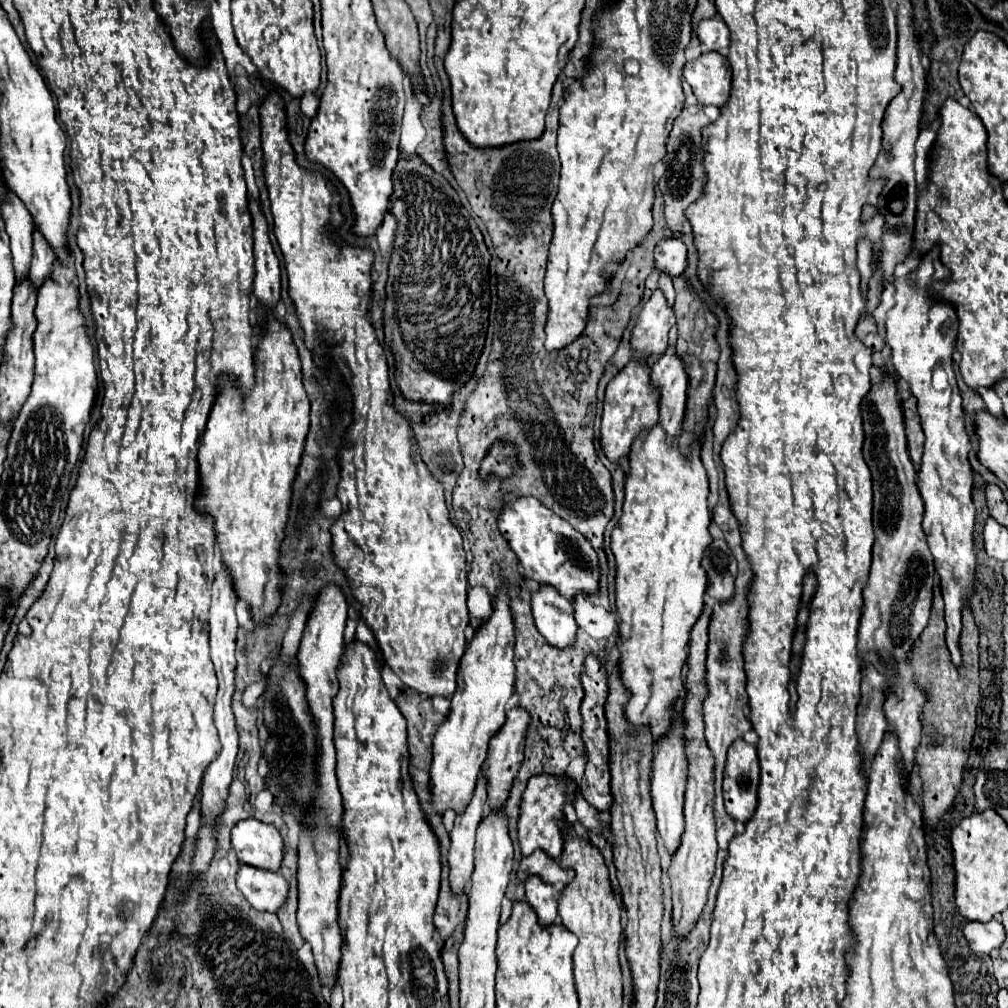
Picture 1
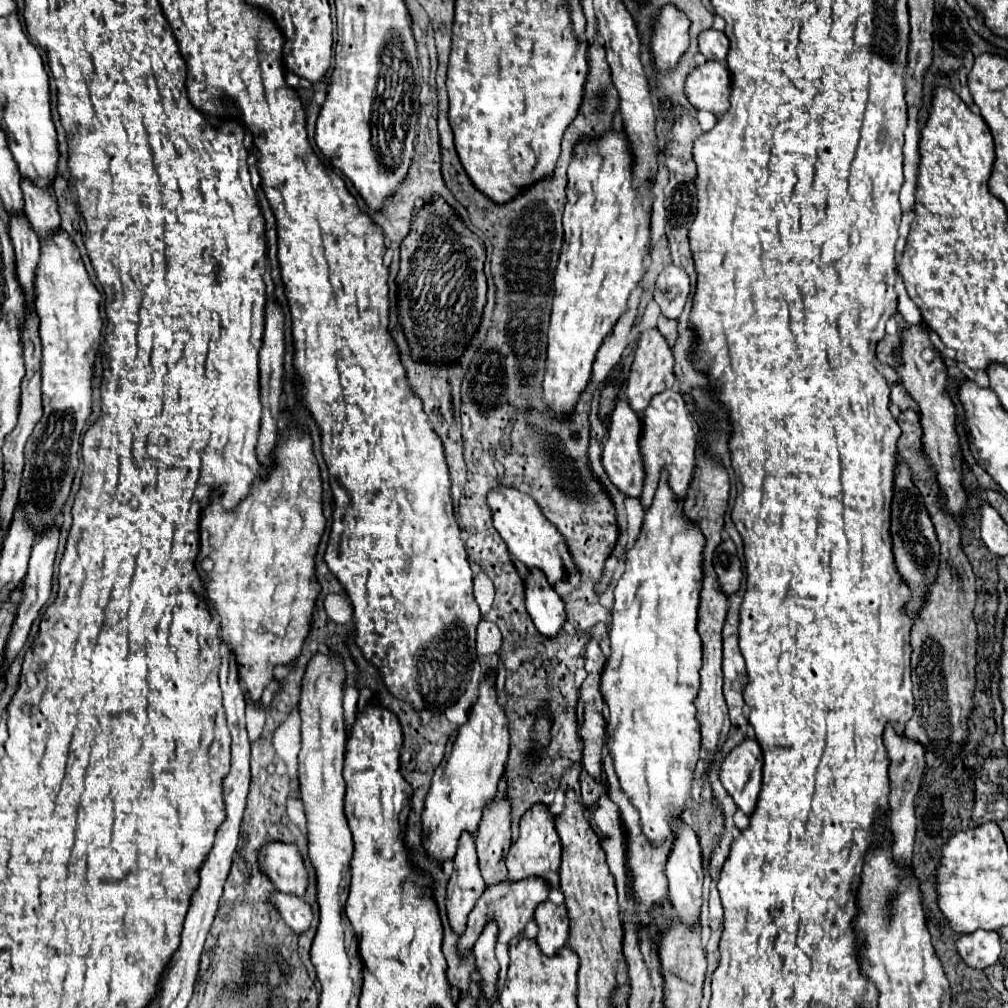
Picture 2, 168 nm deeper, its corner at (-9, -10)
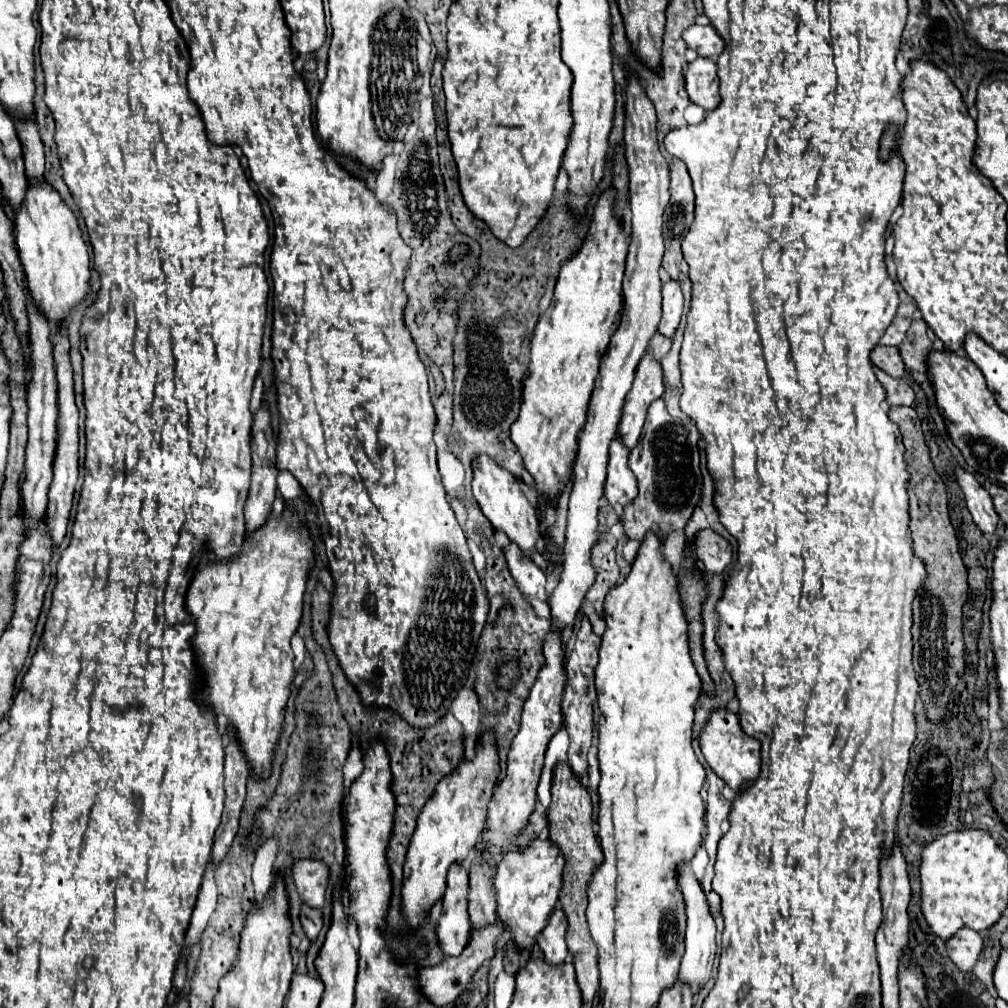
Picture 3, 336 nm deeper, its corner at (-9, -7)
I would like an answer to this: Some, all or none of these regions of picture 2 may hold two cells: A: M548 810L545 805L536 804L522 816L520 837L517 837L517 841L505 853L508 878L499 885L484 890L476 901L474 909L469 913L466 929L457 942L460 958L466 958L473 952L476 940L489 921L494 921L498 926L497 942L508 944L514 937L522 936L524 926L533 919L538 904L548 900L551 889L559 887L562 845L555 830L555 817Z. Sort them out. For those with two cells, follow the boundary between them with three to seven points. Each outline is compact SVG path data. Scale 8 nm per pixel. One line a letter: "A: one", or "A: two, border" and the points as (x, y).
A: two, border (507, 880), (514, 882), (531, 876), (537, 876), (545, 882), (550, 890)

